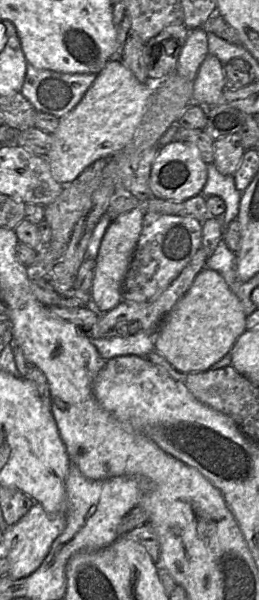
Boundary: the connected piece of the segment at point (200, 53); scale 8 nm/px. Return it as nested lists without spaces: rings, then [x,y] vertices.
[[[191,29],[180,52],[175,73],[186,80],[193,81],[207,56],[207,32],[204,29]]]

